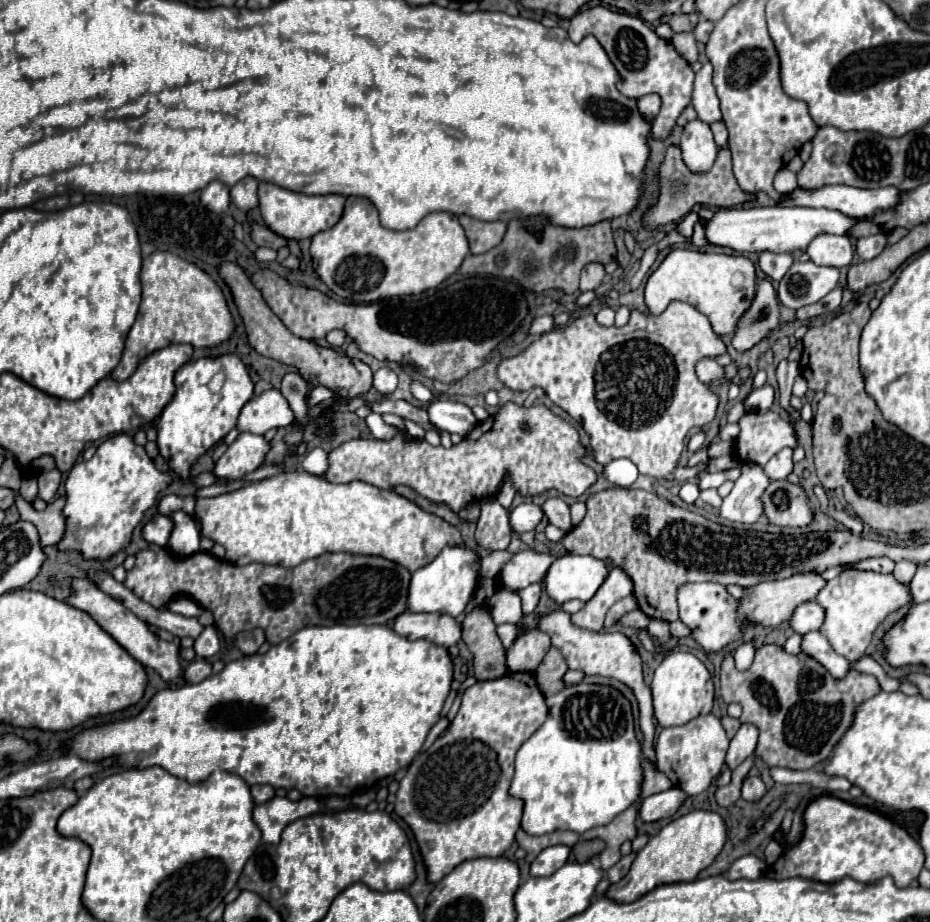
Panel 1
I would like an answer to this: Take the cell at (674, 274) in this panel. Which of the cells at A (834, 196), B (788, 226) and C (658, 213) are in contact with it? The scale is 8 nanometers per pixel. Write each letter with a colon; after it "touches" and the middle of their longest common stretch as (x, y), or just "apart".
A: apart
B: touches (742, 253)
C: apart

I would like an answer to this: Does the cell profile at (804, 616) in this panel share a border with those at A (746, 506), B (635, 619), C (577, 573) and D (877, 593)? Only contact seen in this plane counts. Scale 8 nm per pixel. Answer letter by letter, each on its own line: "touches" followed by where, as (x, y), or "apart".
A: apart
B: apart
C: apart
D: touches (824, 612)

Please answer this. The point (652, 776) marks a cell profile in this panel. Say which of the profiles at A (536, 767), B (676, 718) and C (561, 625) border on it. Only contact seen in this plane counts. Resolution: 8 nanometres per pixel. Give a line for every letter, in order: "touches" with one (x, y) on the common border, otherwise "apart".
A: touches (641, 779)
B: apart
C: touches (648, 759)

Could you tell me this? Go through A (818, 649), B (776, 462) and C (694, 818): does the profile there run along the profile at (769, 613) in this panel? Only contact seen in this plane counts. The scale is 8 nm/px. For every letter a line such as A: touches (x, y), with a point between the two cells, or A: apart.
A: apart
B: apart
C: apart

